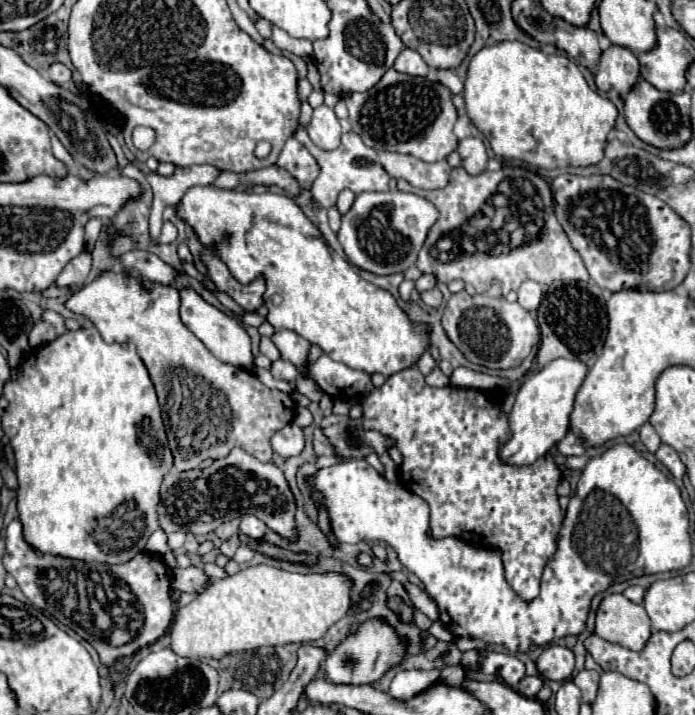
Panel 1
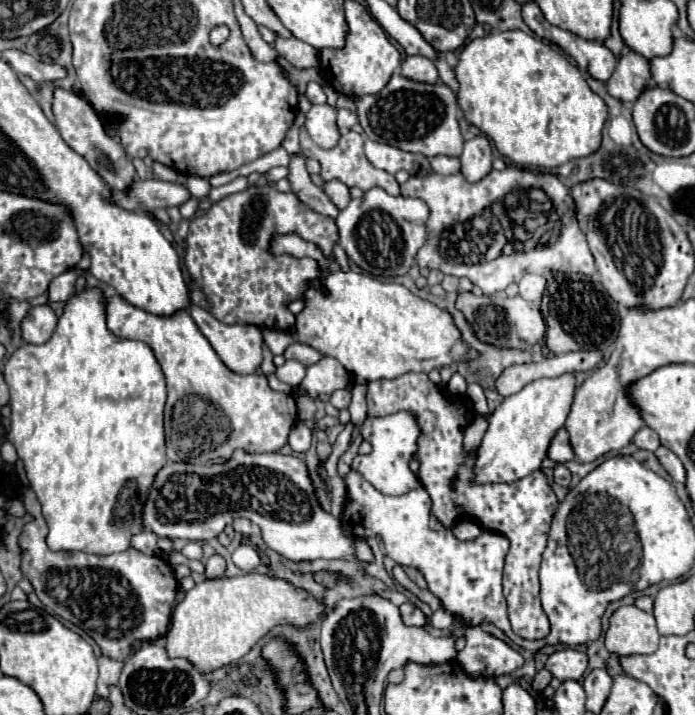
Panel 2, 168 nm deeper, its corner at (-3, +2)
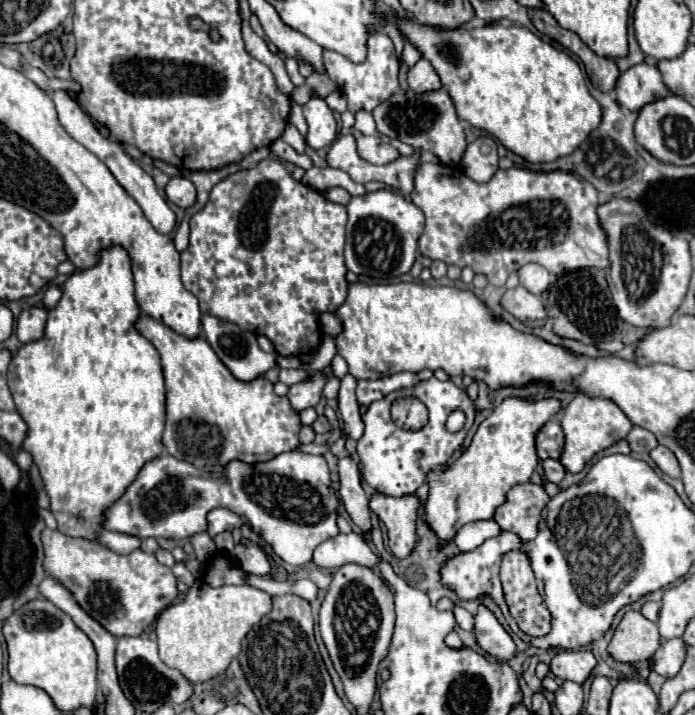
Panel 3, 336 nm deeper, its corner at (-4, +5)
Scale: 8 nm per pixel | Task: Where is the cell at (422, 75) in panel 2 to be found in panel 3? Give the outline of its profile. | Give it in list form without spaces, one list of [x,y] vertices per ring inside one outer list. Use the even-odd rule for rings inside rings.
[[[420,58],[410,70],[408,70],[408,86],[414,92],[428,92],[442,88],[438,74],[434,72],[432,64],[426,58]]]

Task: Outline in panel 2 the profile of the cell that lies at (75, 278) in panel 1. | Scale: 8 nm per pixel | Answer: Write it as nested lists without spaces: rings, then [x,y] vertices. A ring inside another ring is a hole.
[[[71,269],[55,277],[49,285],[49,301],[67,301],[75,293],[75,281],[79,275],[83,275],[83,271]]]

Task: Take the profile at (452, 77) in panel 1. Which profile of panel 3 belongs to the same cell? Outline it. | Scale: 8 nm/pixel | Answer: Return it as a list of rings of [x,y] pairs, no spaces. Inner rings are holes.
[[[408,38],[404,40],[404,52],[402,52],[402,58],[408,66],[414,66],[418,60],[420,60],[420,50],[416,50],[416,46],[412,46],[408,42]]]

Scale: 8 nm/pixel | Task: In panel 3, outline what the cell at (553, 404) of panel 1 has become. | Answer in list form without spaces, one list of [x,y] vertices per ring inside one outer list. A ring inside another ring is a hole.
[[[510,396],[478,426],[470,448],[456,458],[456,462],[440,472],[428,472],[430,494],[424,504],[424,518],[442,540],[452,540],[460,526],[474,520],[488,520],[504,502],[506,492],[514,484],[528,482],[540,458],[536,454],[538,430],[560,414],[562,404],[558,398],[518,398]]]

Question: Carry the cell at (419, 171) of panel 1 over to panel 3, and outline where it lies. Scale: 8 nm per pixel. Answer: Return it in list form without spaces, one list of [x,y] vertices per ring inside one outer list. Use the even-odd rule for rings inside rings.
[[[372,134],[372,136],[358,136],[356,140],[358,144],[358,154],[368,160],[370,164],[388,164],[388,162],[394,162],[396,158],[400,158],[400,152],[390,144],[390,142],[384,142],[378,134]]]

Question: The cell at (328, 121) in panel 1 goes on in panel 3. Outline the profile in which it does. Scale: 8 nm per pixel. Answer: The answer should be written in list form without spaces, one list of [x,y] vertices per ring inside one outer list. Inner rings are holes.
[[[310,98],[310,102],[306,102],[302,110],[308,124],[306,144],[314,150],[320,150],[332,144],[336,138],[336,120],[328,104],[322,98]]]

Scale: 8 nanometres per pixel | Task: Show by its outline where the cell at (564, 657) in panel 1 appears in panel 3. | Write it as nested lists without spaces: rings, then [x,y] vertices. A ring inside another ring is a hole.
[[[560,650],[550,662],[550,670],[554,672],[554,676],[578,684],[582,684],[588,678],[594,666],[596,658],[590,650]]]

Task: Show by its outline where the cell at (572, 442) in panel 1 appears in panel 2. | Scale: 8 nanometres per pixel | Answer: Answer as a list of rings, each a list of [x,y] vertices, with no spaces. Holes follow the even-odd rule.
[[[559,429],[557,435],[551,439],[551,445],[547,449],[547,457],[553,459],[555,463],[567,463],[567,461],[575,459],[575,453],[569,445],[569,435],[565,429]]]

